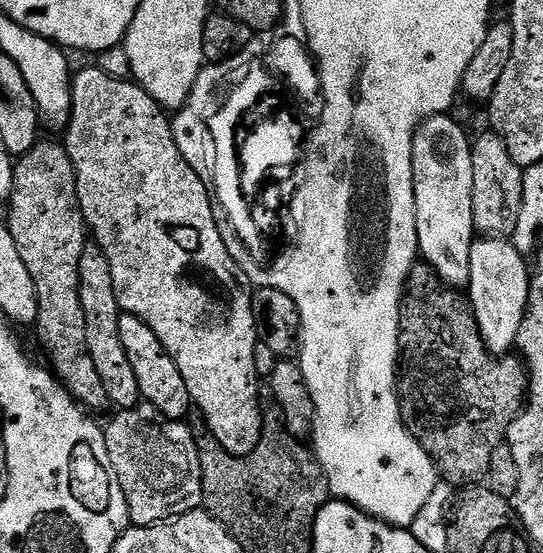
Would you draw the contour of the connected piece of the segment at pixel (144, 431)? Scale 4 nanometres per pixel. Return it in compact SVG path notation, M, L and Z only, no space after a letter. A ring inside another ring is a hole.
M141 402L134 408L121 411L120 416L113 418L104 428L104 437L106 438L106 450L110 454L110 462L112 463L112 471L115 472L118 482L124 491L124 497L128 503L128 518L133 525L145 528L151 524L163 524L169 520L176 519L177 516L186 514L187 512L195 512L203 505L204 491L202 490L202 466L200 465L200 451L196 445L196 438L192 434L192 429L184 420L172 420L169 416L160 413L153 404Z

